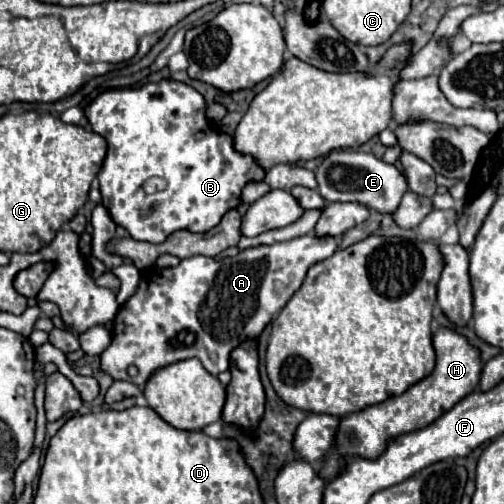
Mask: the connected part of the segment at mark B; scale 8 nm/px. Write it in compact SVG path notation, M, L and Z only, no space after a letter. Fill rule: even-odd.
M162 79L136 89L108 89L100 93L84 113L92 131L102 135L108 143L108 153L98 173L102 201L106 201L106 207L114 213L114 221L136 241L162 243L178 229L206 233L218 225L226 211L240 205L240 193L248 181L262 181L264 169L250 155L238 153L228 133L212 129L216 125L206 119L204 97L186 83ZM150 177L162 177L166 181L166 189L162 193L146 193L144 183Z

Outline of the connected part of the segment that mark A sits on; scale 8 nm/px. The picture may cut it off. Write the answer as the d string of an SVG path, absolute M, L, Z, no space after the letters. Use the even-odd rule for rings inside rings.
M306 233L286 243L244 249L236 257L226 257L222 261L214 261L212 257L204 257L204 255L194 255L182 259L180 265L170 269L158 269L158 267L144 269L138 291L120 307L114 319L112 343L102 353L102 369L108 375L112 375L112 379L130 381L140 387L148 381L148 377L156 369L190 357L200 359L204 369L212 375L226 371L230 361L230 349L234 349L234 345L240 345L248 337L256 339L264 331L264 327L272 321L272 317L300 289L306 271L318 261L324 261L332 253L336 253L338 243L340 237L318 237ZM128 365L138 367L136 377L128 377Z

